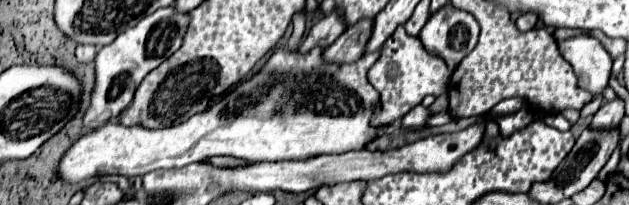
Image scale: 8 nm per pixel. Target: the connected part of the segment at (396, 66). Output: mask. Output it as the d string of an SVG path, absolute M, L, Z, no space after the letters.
M402 26L394 30L394 34L384 42L380 58L368 72L370 84L380 92L382 110L372 118L374 126L390 126L398 122L412 106L420 104L424 96L446 94L450 86L452 72L444 66L442 58L430 54L418 38L412 38Z

